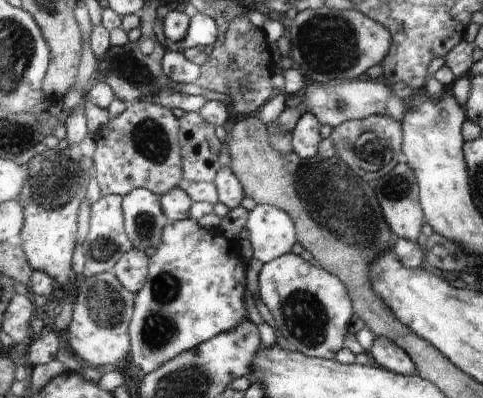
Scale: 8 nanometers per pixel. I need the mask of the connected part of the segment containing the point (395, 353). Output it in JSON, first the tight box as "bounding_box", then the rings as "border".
{"bounding_box":[368,336,417,376],"border":[[[375,336],[368,354],[371,359],[378,362],[380,367],[390,370],[390,372],[404,376],[417,374],[416,365],[412,362],[410,356],[390,338]]]}

